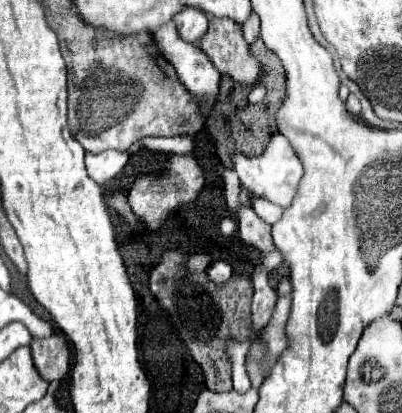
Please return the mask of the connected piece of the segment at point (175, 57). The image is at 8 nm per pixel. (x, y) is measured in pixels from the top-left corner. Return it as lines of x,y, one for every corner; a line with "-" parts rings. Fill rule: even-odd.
170,21
170,23
162,25
162,29
158,29
158,33
154,35
154,43
160,49
160,53
174,65
178,81
186,87
186,91
198,103
200,115
204,119
208,119
212,115
214,107
216,107
216,101
218,101
218,87
220,87
220,73
218,73
218,69
214,69
214,65
210,65
210,61
206,61
206,57
202,57
202,53
198,53
198,45
186,45
178,37
174,21

